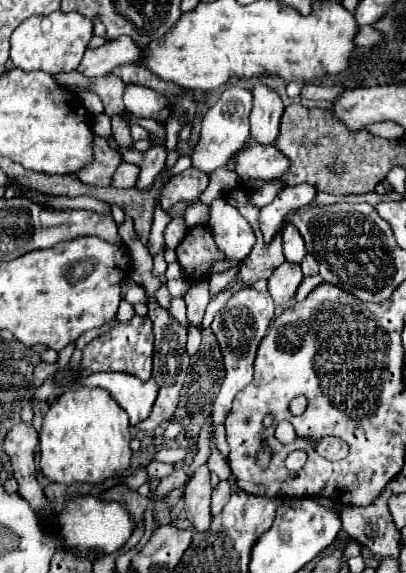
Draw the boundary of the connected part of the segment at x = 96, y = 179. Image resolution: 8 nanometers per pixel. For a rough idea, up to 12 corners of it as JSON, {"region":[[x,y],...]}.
{"region":[[93,136],[93,162],[77,178],[87,186],[109,186],[121,156],[103,136]]}

